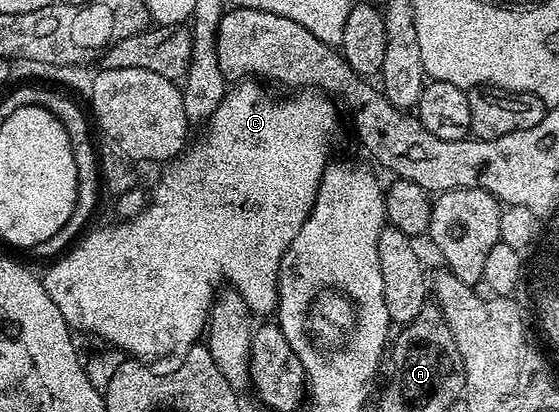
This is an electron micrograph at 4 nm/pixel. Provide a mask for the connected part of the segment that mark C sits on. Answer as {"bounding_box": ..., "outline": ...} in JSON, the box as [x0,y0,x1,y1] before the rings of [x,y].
{"bounding_box":[41,81,340,361],"outline":[[[259,81],[236,82],[228,90],[221,105],[217,105],[217,109],[210,119],[206,120],[205,126],[202,128],[202,130],[204,129],[203,136],[196,143],[194,140],[186,148],[185,153],[178,156],[166,168],[168,171],[156,181],[151,195],[149,191],[149,202],[139,214],[130,216],[126,221],[119,221],[123,223],[115,223],[112,227],[99,227],[96,231],[88,230],[62,258],[48,266],[52,267],[47,272],[42,272],[41,278],[49,297],[53,297],[53,305],[57,305],[57,309],[61,309],[61,317],[65,317],[65,321],[76,332],[88,331],[91,335],[100,335],[107,342],[104,344],[140,361],[152,361],[151,359],[159,359],[162,355],[171,355],[174,351],[186,352],[200,342],[207,325],[207,314],[211,311],[211,302],[215,299],[217,288],[220,286],[218,283],[222,279],[228,279],[231,282],[228,284],[238,291],[242,299],[247,302],[247,310],[256,316],[267,315],[270,311],[272,314],[278,308],[281,257],[285,257],[293,237],[297,237],[297,233],[301,233],[301,225],[305,225],[315,204],[317,189],[321,185],[321,177],[332,158],[332,156],[330,157],[331,142],[334,141],[335,134],[339,131],[340,108],[334,98],[314,89],[300,90],[296,94],[299,95],[296,99],[274,99],[266,89],[268,90]]]}

